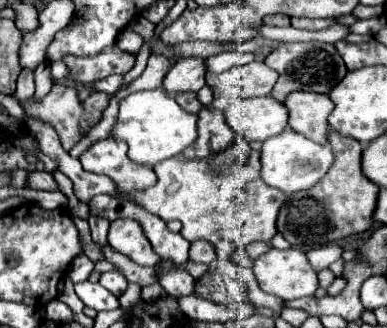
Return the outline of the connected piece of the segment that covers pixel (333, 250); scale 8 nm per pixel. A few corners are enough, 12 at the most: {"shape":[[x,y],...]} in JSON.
{"shape":[[337,244],[317,246],[307,252],[313,270],[323,270],[339,260]]}

